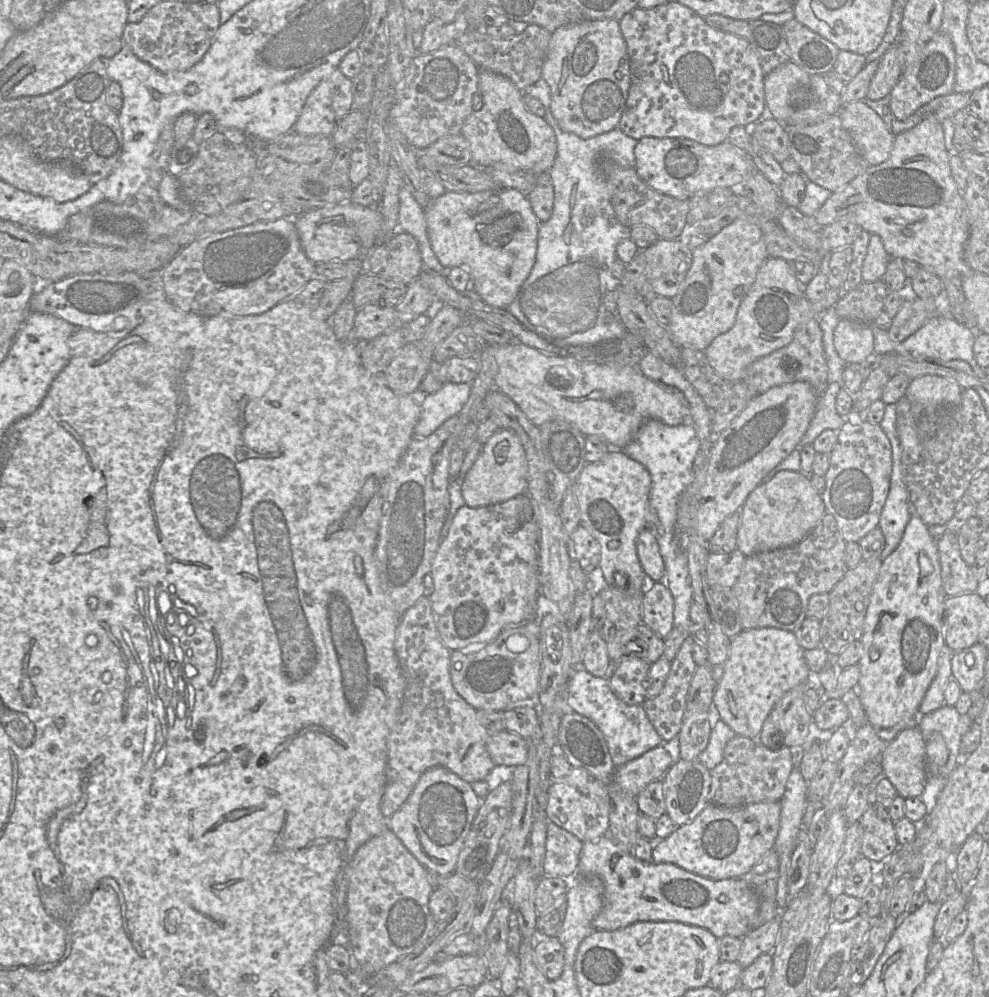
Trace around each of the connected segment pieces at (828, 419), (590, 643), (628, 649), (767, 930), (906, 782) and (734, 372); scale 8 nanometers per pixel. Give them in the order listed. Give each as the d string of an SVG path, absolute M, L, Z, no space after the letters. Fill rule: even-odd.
M828 383L818 394L815 413L802 438L802 445L812 445L824 430L840 430L845 420L848 419L840 416L835 406L836 396L841 389L843 388L838 383Z
M591 629L581 664L593 675L607 678L611 675L612 663L608 656L607 643L599 629Z
M644 623L635 628L635 635L624 646L624 655L637 656L654 663L664 652L664 638Z
M772 920L752 929L742 938L742 947L737 963L746 968L761 955L771 953L777 944L780 926L780 921Z
M918 727L901 731L880 758L883 773L904 799L921 797L927 782L925 738Z
M768 257L759 269L754 284L743 298L734 325L727 332L718 335L704 350L715 372L729 382L743 382L747 368L754 361L789 344L801 323L809 319L817 319L819 314L829 309L839 299L838 289L830 288L824 298L812 302L806 297L804 286L796 278L790 262L782 258Z

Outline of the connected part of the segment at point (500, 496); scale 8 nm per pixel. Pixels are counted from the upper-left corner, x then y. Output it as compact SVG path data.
M501 428L482 446L482 450L466 473L461 493L465 504L479 507L506 501L527 492L528 461L520 439L510 430Z

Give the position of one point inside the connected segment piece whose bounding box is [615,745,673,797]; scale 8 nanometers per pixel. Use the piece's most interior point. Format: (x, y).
(633, 776)

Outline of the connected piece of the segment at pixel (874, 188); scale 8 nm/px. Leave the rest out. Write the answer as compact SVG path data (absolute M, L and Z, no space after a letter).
M922 119L914 128L894 136L890 156L885 162L871 165L843 190L831 193L813 218L822 227L836 220L853 221L870 234L878 235L892 258L915 261L938 278L948 271L958 271L962 276L973 273L963 260L963 248L969 236L967 205L964 191L952 176L949 156L941 123Z

